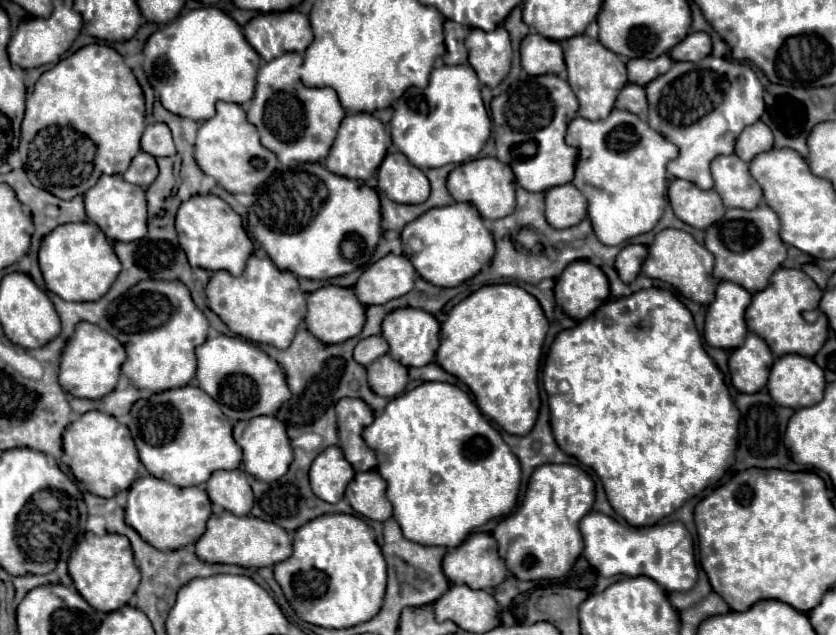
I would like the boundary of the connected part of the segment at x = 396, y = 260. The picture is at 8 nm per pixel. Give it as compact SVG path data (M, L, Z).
M387 254L369 266L355 284L355 294L361 304L385 304L407 294L415 282L415 268L405 256Z

